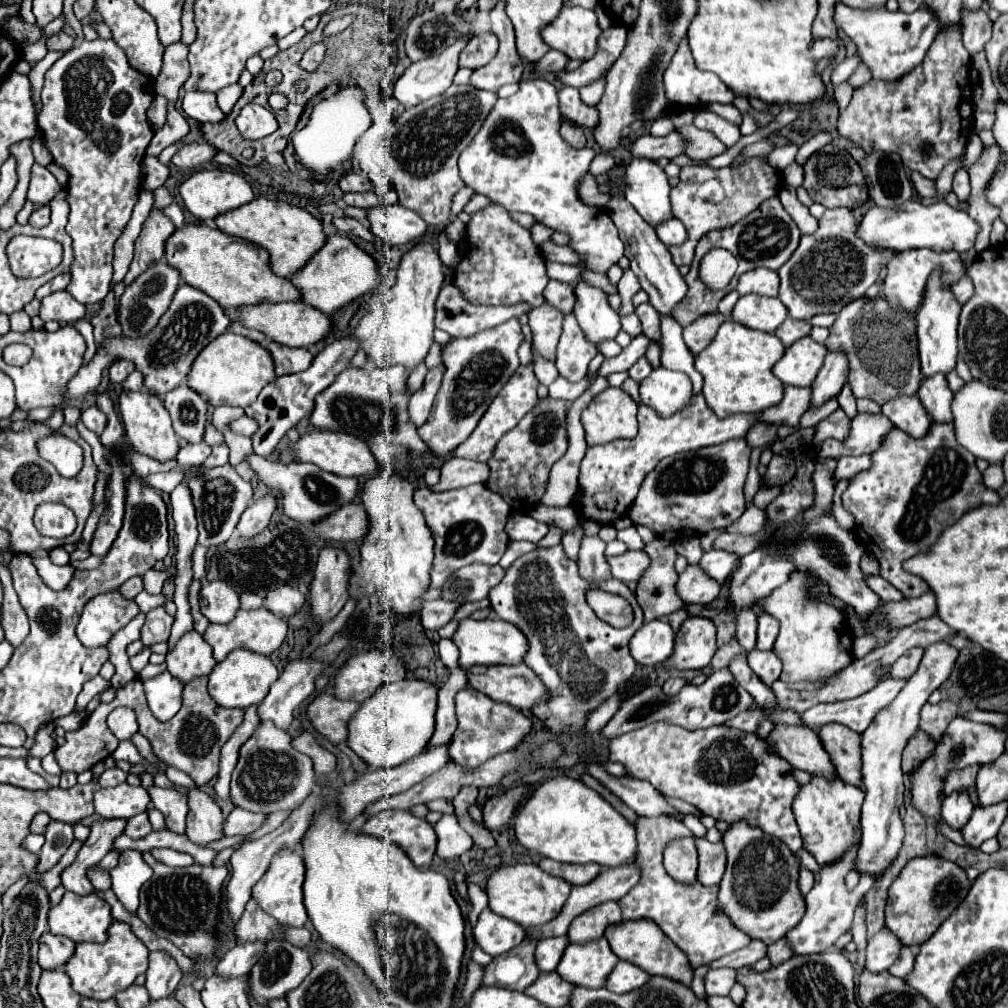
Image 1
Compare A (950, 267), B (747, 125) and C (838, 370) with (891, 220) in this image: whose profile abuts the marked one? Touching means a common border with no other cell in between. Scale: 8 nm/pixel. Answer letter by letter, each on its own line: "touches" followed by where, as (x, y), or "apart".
A: touches (930, 248)
B: apart
C: apart

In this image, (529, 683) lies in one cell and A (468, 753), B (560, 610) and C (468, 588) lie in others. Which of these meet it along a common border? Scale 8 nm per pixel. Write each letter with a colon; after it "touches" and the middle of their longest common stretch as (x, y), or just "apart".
A: touches (497, 701)
B: touches (541, 683)
C: apart

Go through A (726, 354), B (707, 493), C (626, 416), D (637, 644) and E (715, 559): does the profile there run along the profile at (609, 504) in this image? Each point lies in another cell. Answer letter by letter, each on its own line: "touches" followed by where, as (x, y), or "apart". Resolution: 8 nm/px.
A: touches (726, 415)
B: touches (673, 456)
C: touches (623, 438)
D: apart
E: apart

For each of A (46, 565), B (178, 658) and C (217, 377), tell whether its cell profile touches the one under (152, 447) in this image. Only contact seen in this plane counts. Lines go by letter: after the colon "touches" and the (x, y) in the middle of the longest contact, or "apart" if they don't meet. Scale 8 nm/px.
A: apart
B: apart
C: apart

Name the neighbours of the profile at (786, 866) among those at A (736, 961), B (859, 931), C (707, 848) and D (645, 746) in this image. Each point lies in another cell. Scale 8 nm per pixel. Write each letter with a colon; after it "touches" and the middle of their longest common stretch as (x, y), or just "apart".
A: touches (759, 940)
B: apart
C: touches (726, 861)
D: touches (765, 833)

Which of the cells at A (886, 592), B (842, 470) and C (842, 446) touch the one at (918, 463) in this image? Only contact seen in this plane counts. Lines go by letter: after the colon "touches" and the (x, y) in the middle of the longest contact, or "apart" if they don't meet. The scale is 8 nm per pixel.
A: touches (891, 585)
B: touches (864, 470)
C: touches (881, 439)

